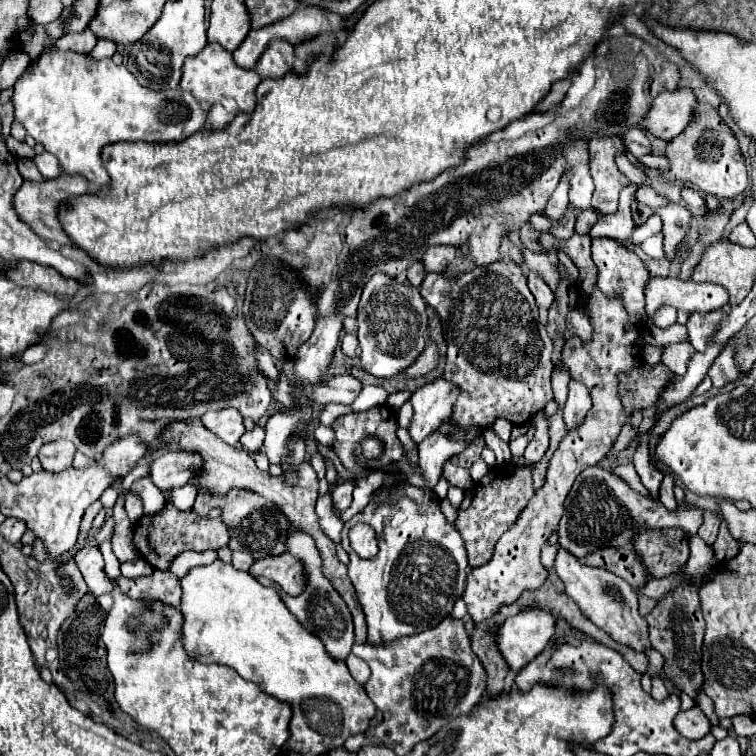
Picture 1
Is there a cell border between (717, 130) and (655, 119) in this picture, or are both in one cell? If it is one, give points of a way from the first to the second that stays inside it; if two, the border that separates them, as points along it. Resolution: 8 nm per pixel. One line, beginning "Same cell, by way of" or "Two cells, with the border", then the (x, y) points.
Two cells, with the border (670, 142), (676, 136), (679, 136), (684, 131), (684, 128), (688, 127), (694, 115), (694, 108), (699, 101)

